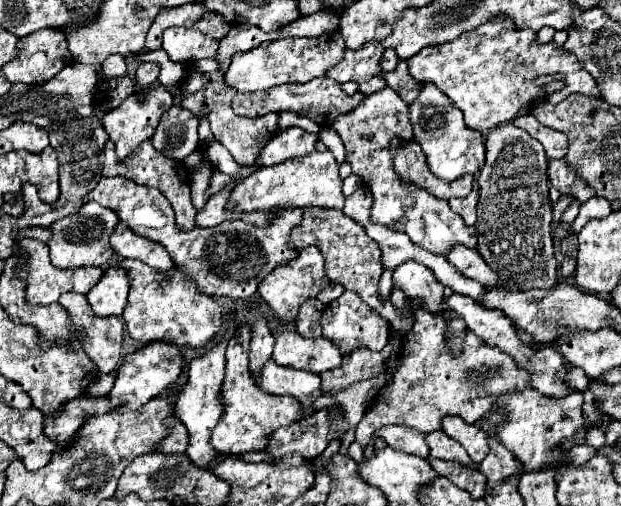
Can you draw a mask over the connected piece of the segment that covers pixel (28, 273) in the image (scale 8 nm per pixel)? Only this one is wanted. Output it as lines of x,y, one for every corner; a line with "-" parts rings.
21,238
17,242
19,248
19,272
25,272
25,300
29,304
51,304
57,302
63,292
79,292
87,294
101,278
101,268
75,268
75,270
61,270
55,268
49,260
49,248
43,242
37,242
33,238

